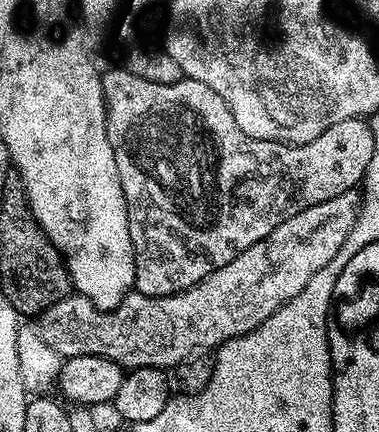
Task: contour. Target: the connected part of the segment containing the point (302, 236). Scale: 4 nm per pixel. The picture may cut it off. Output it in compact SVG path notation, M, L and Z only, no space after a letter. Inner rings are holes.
M356 190L330 196L330 200L322 200L322 204L314 204L306 208L306 212L298 212L298 216L282 220L282 224L278 224L270 236L258 240L258 244L246 248L246 252L234 256L230 264L210 272L210 276L177 294L155 298L129 292L112 310L99 310L86 296L69 293L67 298L58 300L58 304L46 308L39 315L42 340L46 340L46 344L50 344L50 348L54 348L54 352L58 352L64 360L74 356L102 356L134 370L143 366L171 368L189 358L215 351L223 342L257 330L267 318L278 312L278 308L282 308L282 304L294 300L294 296L298 296L298 292L310 284L314 272L322 272L322 268L326 268L326 264L338 256L342 244L346 244L346 236L350 236L356 227L361 202L361 195Z

